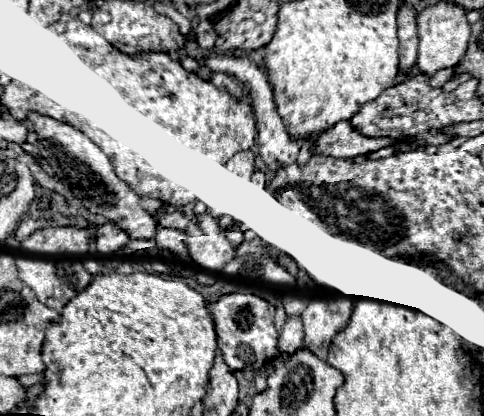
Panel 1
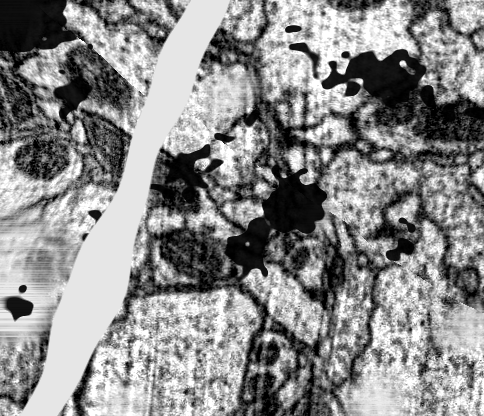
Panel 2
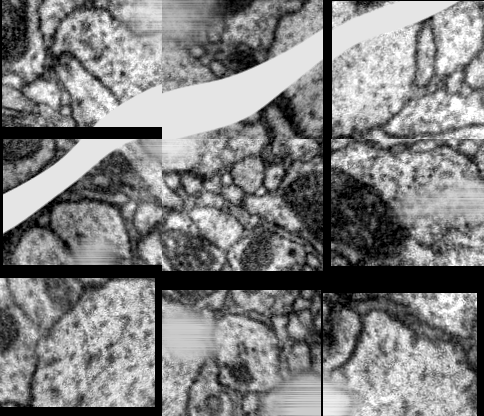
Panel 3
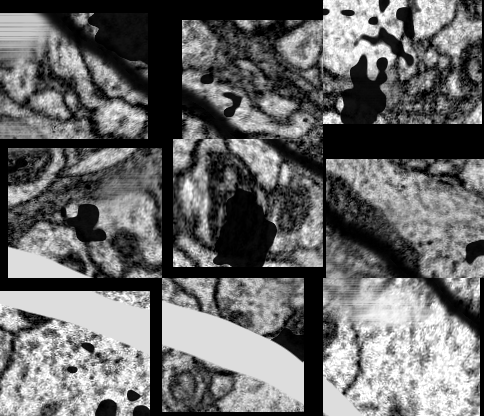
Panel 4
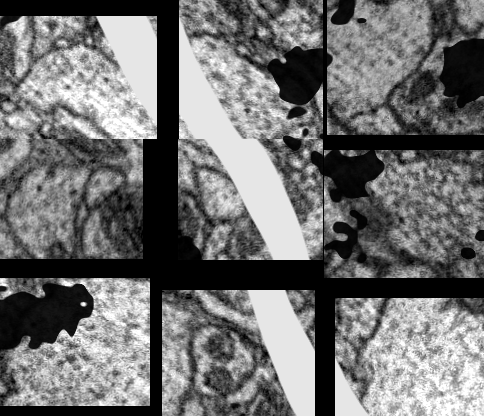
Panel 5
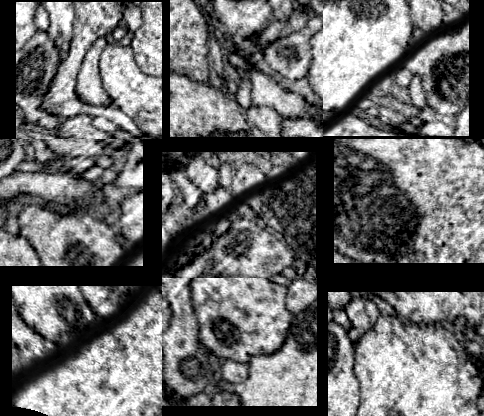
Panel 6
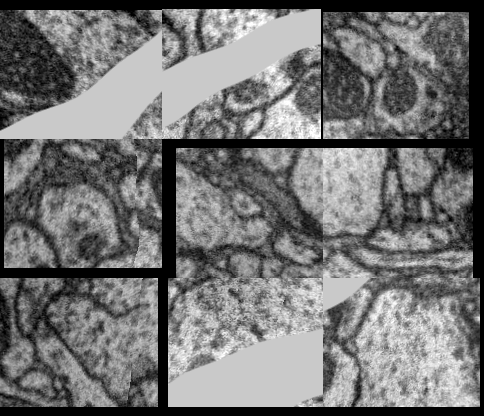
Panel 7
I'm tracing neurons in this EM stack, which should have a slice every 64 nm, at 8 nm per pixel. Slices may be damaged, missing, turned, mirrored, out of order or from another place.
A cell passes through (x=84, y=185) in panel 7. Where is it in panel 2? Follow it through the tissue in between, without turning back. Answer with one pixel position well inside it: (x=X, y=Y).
(x=83, y=215)

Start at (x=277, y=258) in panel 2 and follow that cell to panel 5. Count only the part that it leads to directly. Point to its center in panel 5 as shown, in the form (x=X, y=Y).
(x=218, y=240)

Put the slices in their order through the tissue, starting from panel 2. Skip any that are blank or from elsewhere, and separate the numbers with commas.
2, 5, 1, 3, 7, 4, 6

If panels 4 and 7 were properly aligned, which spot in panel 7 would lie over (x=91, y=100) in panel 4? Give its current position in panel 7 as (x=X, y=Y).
(x=78, y=380)

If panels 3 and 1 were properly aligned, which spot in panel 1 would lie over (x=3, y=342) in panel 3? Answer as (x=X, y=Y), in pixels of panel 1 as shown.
(x=9, y=318)

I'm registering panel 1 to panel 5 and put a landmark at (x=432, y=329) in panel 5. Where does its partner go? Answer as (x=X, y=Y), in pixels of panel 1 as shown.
(x=404, y=330)

